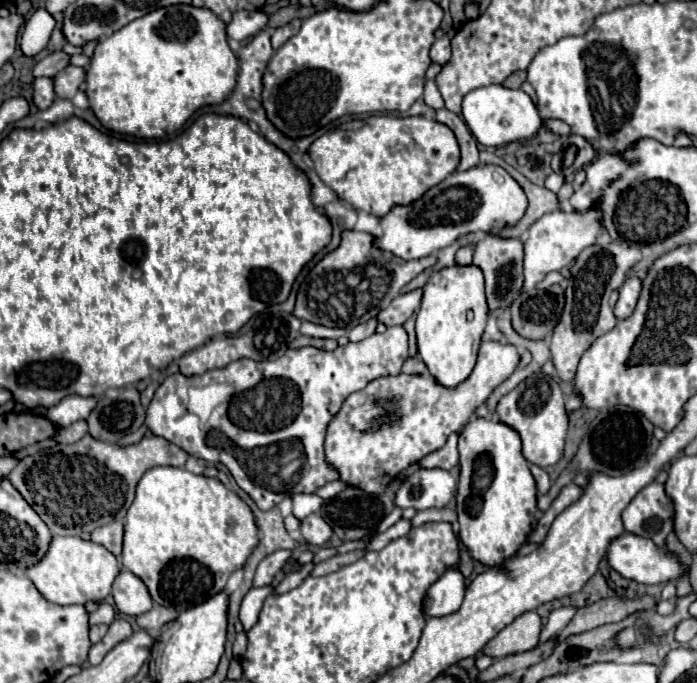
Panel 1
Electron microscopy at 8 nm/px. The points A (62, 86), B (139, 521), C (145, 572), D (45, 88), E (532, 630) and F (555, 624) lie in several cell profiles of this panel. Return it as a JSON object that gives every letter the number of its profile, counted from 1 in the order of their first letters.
{"A":1,"B":2,"C":2,"D":3,"E":4,"F":5}

